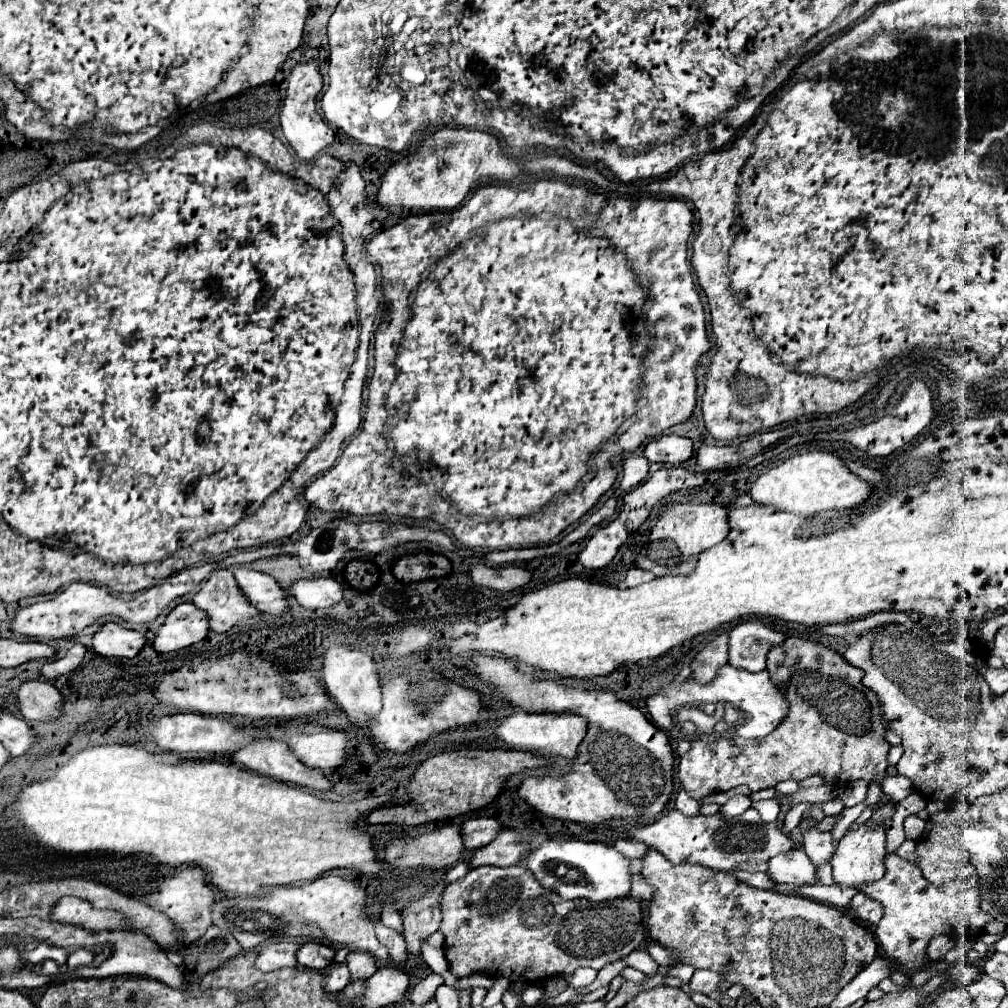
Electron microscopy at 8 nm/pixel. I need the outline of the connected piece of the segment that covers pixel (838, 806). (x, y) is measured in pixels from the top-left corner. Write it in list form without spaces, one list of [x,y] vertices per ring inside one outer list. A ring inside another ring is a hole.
[[[835,797],[835,799],[827,801],[827,803],[821,803],[819,807],[825,811],[825,815],[839,815],[845,809],[845,805],[843,805],[843,801],[839,797]]]

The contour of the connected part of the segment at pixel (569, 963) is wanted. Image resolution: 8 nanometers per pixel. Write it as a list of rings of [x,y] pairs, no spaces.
[[[475,867],[463,879],[445,887],[439,909],[443,915],[439,931],[445,935],[445,957],[449,969],[457,979],[465,979],[473,973],[485,973],[489,977],[505,977],[515,981],[539,981],[559,975],[573,975],[579,967],[601,969],[607,963],[619,961],[635,951],[643,937],[643,909],[635,899],[591,903],[587,899],[565,901],[557,893],[545,889],[529,869],[513,867]]]

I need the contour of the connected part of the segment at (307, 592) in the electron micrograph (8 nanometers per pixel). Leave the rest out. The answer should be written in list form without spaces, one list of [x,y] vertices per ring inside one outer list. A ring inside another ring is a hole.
[[[315,577],[295,581],[289,593],[297,599],[301,607],[325,609],[339,603],[345,597],[345,589],[347,585],[335,577]]]

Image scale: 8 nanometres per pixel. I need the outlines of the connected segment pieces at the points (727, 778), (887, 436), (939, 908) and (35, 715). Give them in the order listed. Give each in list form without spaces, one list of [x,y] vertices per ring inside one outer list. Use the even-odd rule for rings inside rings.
[[[787,637],[785,643],[773,647],[767,655],[767,671],[771,673],[773,683],[785,693],[791,703],[791,711],[785,721],[761,739],[719,739],[715,743],[693,743],[693,749],[679,757],[677,777],[681,779],[685,791],[691,799],[701,801],[711,793],[725,793],[739,785],[747,785],[751,791],[761,791],[767,787],[775,787],[779,781],[803,781],[805,777],[819,775],[825,783],[851,783],[851,781],[865,781],[881,785],[887,777],[887,751],[889,743],[885,741],[885,721],[881,715],[879,699],[871,689],[865,687],[863,693],[863,671],[849,665],[843,655],[837,651],[805,641],[799,637]]]
[[[913,381],[913,383],[907,387],[907,391],[905,391],[901,403],[899,403],[889,415],[885,415],[885,417],[881,417],[881,419],[877,419],[877,421],[865,425],[865,427],[851,429],[851,431],[828,432],[829,435],[827,433],[827,438],[825,436],[825,439],[823,432],[823,437],[821,438],[819,436],[819,440],[844,441],[850,443],[853,447],[857,447],[857,449],[861,449],[861,451],[865,451],[865,453],[869,453],[871,457],[887,457],[887,455],[891,455],[895,449],[899,449],[899,447],[903,447],[905,443],[909,443],[915,435],[919,435],[919,433],[931,423],[931,419],[933,419],[931,391],[929,391],[929,387],[927,387],[923,381]]]
[[[887,855],[885,867],[885,877],[877,883],[865,885],[861,891],[885,907],[881,921],[875,925],[875,935],[885,955],[893,959],[903,973],[911,975],[927,963],[925,951],[933,935],[957,933],[957,937],[979,937],[985,923],[993,919],[979,907],[977,877],[965,877],[957,881],[947,881],[945,885],[933,885],[923,877],[917,865],[897,855]]]
[[[25,681],[17,693],[19,711],[25,719],[53,721],[61,717],[65,703],[61,691],[47,681]]]

